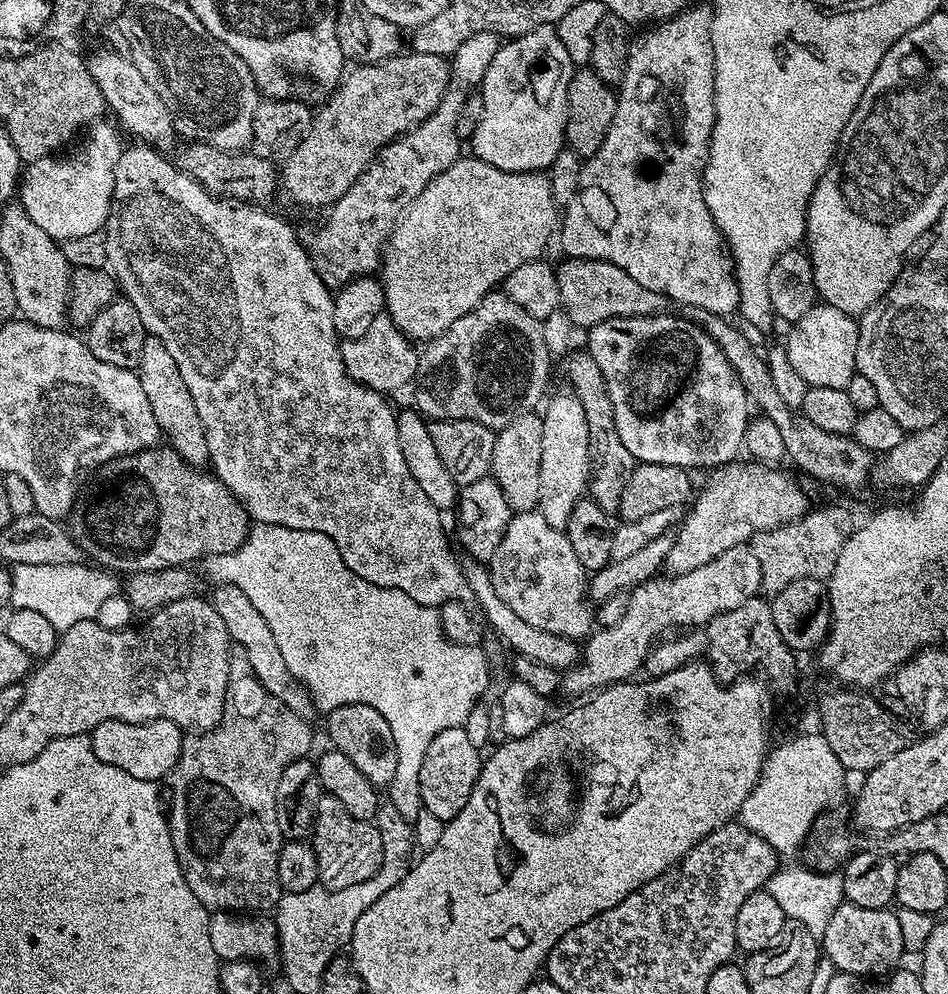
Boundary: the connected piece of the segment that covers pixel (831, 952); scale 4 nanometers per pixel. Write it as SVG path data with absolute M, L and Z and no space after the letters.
M850 903L839 904L834 910L834 918L826 928L822 938L822 952L836 967L837 973L845 972L851 976L869 978L868 976L887 977L901 967L900 959L904 956L904 928L898 917L888 908L866 910L866 906L854 906Z

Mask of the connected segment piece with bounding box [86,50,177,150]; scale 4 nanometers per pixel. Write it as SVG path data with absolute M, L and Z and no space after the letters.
M111 50L100 52L97 56L89 55L86 63L102 94L105 105L120 119L119 127L125 133L128 131L130 135L138 136L142 139L139 141L145 145L168 150L164 148L170 147L172 136L177 135L177 130L172 125L172 115L166 102L162 102L162 98L158 98L154 86L150 86L150 82L146 82L146 78L142 78L142 73L134 66L130 66L130 62L126 62L126 58L116 55Z

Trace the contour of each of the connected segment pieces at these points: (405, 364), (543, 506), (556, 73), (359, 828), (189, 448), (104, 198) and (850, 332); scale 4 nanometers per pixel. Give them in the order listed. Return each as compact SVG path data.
M381 314L370 328L357 340L344 340L340 346L342 362L348 373L355 380L376 392L391 394L404 388L416 379L416 371L420 365L420 352L417 345L405 336L402 330L392 321L392 317Z
M571 390L560 392L552 401L547 401L548 409L542 412L542 466L540 467L540 503L538 510L550 526L561 530L567 529L570 514L574 506L585 495L590 484L592 456L590 455L590 426L586 426L586 410L582 410L582 402Z
M543 24L521 36L505 39L498 54L494 54L494 62L490 62L490 70L486 70L482 85L482 122L478 122L478 130L474 130L471 139L475 159L507 172L548 170L554 158L558 158L560 151L566 147L564 131L568 121L568 87L573 71L570 54L566 54L566 46L562 46L551 24Z
M327 794L321 795L316 807L316 821L312 827L310 843L318 858L319 887L328 888L332 892L346 890L346 886L358 886L358 882L366 882L384 865L384 843L382 834L370 820L359 820L354 814L346 811L346 806L338 802L338 798Z
M149 335L146 342L142 342L142 358L138 375L146 399L150 401L150 410L154 410L154 418L170 447L187 464L207 465L208 447L206 434L202 430L202 418L198 418L198 406L194 406L194 398L190 398L190 390L186 390L186 382L182 382L178 362L174 362L170 350L166 350L166 346L162 346L158 338Z
M99 120L89 125L81 150L72 156L43 156L25 167L18 192L21 207L58 242L88 236L107 225L113 200L114 174L124 142L120 138L121 131L106 121Z
M818 302L800 320L791 325L792 333L786 339L788 357L794 370L802 376L811 387L830 386L847 388L850 378L858 375L856 355L860 325L857 317L846 314L834 306Z

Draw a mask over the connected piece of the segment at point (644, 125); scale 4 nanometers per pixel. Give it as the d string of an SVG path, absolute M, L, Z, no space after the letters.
M706 3L689 6L672 19L657 23L635 37L630 46L630 58L626 62L626 74L618 85L614 122L610 122L610 130L606 130L606 142L583 161L580 188L574 194L573 200L562 212L562 223L558 228L558 244L564 247L564 256L577 260L601 260L618 266L618 270L626 270L634 282L646 286L646 290L654 290L667 296L669 301L678 302L683 306L702 306L702 310L710 310L714 314L727 317L728 312L735 313L740 306L740 284L736 280L736 266L732 262L724 235L714 222L704 197L704 167L708 162L708 151L712 141L712 131L716 121L714 110L714 42L712 41L712 9Z

